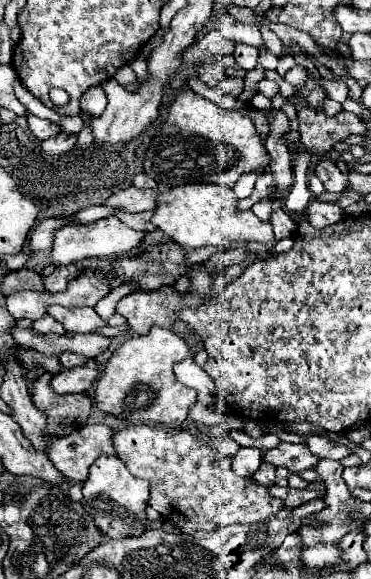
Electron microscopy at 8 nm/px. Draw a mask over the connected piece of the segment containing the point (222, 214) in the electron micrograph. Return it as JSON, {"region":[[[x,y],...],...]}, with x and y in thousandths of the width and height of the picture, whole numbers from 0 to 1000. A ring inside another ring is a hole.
{"region":[[[566,316],[485,320],[431,337],[426,358],[410,371],[410,385],[496,430],[539,430],[561,423],[625,427],[631,420],[685,420],[685,416],[712,420],[722,430],[739,430],[744,413],[733,402],[733,389],[701,382],[679,364],[642,364],[636,351],[642,344],[609,320],[566,320]]]}

